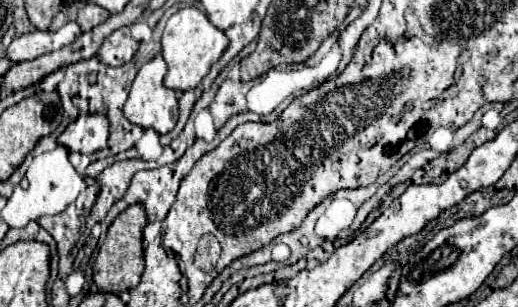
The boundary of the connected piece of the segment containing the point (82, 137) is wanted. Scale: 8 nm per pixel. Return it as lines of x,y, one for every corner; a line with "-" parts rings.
88,113
80,115
72,121
64,133
58,137
58,143
70,151
78,153
94,153
108,145
110,135
110,121
104,113

